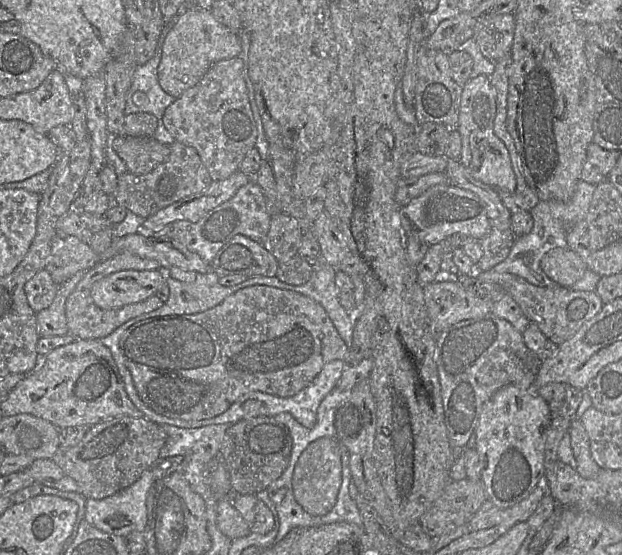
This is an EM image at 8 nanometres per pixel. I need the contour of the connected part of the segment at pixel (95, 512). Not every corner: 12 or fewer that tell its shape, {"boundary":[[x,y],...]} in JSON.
{"boundary":[[150,469],[128,488],[86,500],[85,520],[126,537],[147,527]]}

